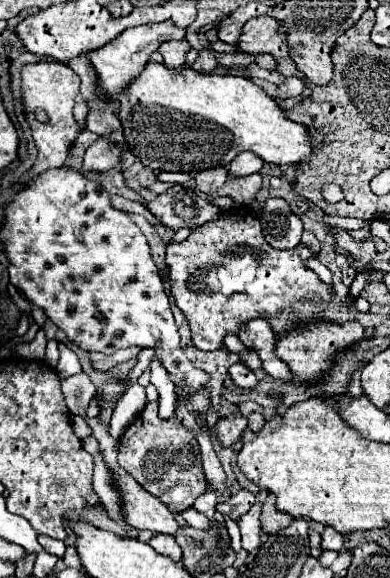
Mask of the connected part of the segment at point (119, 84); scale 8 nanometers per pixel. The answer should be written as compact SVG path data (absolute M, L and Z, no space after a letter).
M169 21L125 29L117 39L113 39L113 43L107 43L105 47L89 53L89 61L97 75L97 83L95 83L97 91L105 99L119 105L119 97L125 93L129 83L133 83L133 79L137 79L137 75L145 69L149 55L155 53L161 43L171 41L171 39L183 39L183 37L185 37L185 29L179 29L179 27L175 27L175 23L169 23Z

